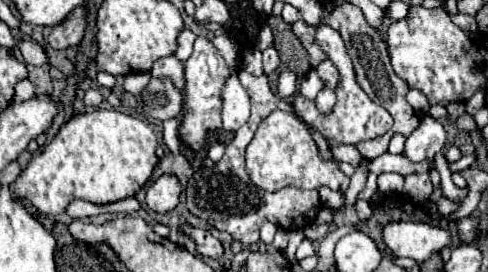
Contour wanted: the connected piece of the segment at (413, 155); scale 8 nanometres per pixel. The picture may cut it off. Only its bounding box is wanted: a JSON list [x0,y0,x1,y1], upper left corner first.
[404,116,446,162]

